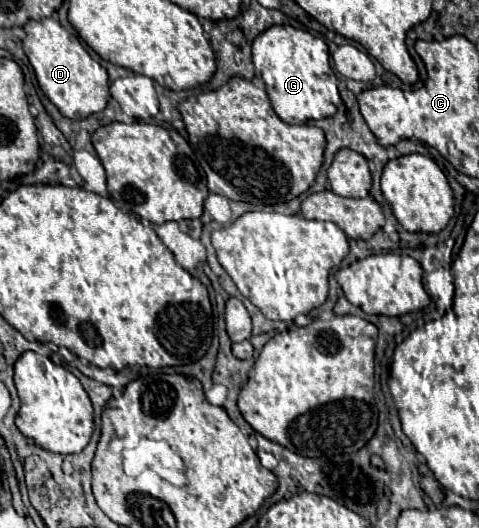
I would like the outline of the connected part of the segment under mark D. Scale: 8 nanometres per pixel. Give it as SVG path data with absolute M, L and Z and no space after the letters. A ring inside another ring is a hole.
M44 18L38 22L28 22L24 26L26 38L24 38L24 52L36 72L36 80L42 88L42 92L48 96L48 100L68 118L78 120L84 116L90 116L94 112L100 112L106 108L110 100L110 84L108 84L108 72L104 66L100 66L80 44L76 36L72 36L68 30L60 26L54 18Z

